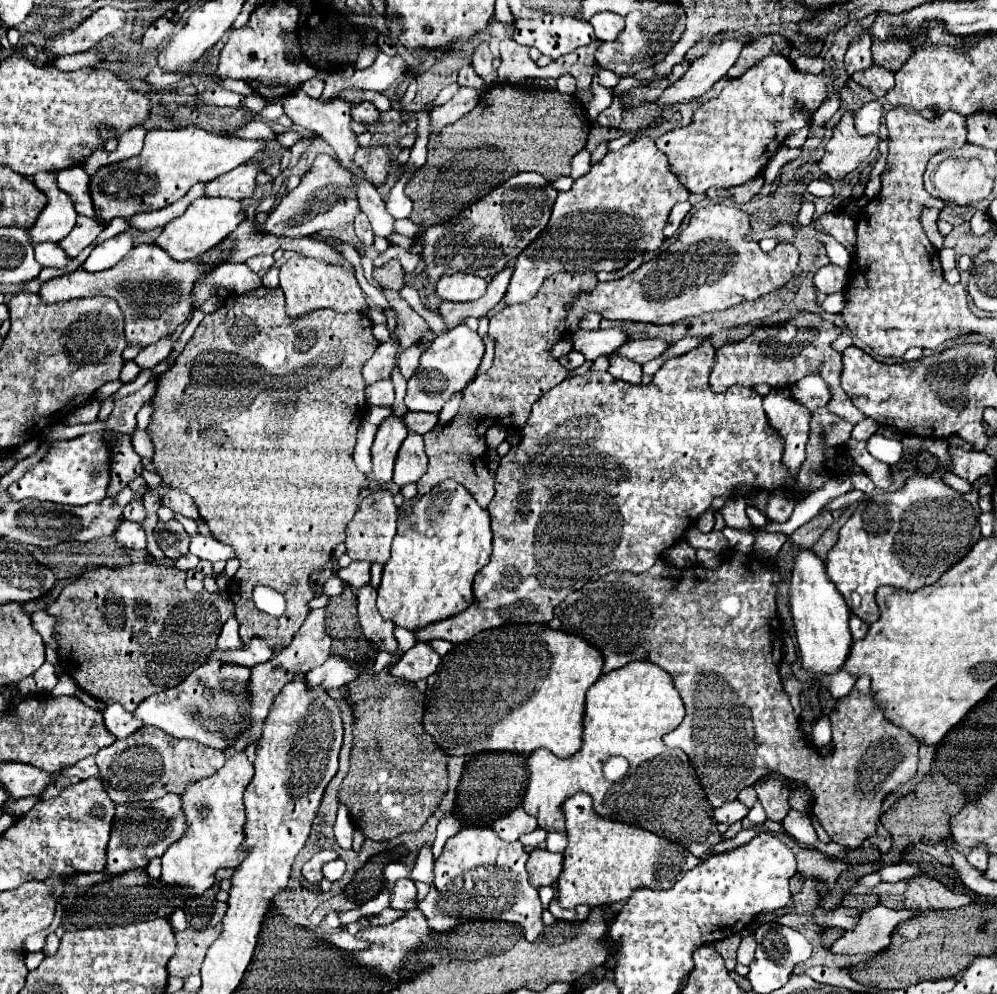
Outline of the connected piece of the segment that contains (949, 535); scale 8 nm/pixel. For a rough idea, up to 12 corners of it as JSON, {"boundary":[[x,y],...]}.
{"boundary":[[932,476],[864,498],[826,556],[856,616],[934,584],[980,540],[978,492]]}

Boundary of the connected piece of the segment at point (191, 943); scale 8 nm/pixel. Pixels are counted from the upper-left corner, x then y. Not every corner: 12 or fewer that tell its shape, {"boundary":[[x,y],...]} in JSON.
{"boundary":[[186,928],[176,932],[178,950],[168,974],[198,974],[220,930]]}

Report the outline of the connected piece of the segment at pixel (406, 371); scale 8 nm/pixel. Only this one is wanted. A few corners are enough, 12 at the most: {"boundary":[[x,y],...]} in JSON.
{"boundary":[[414,342],[398,358],[398,368],[408,380],[418,368],[424,346]]}

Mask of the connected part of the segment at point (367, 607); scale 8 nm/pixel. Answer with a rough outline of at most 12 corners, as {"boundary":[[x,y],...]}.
{"boundary":[[372,584],[356,590],[358,618],[368,640],[396,652],[392,620],[376,608]]}

